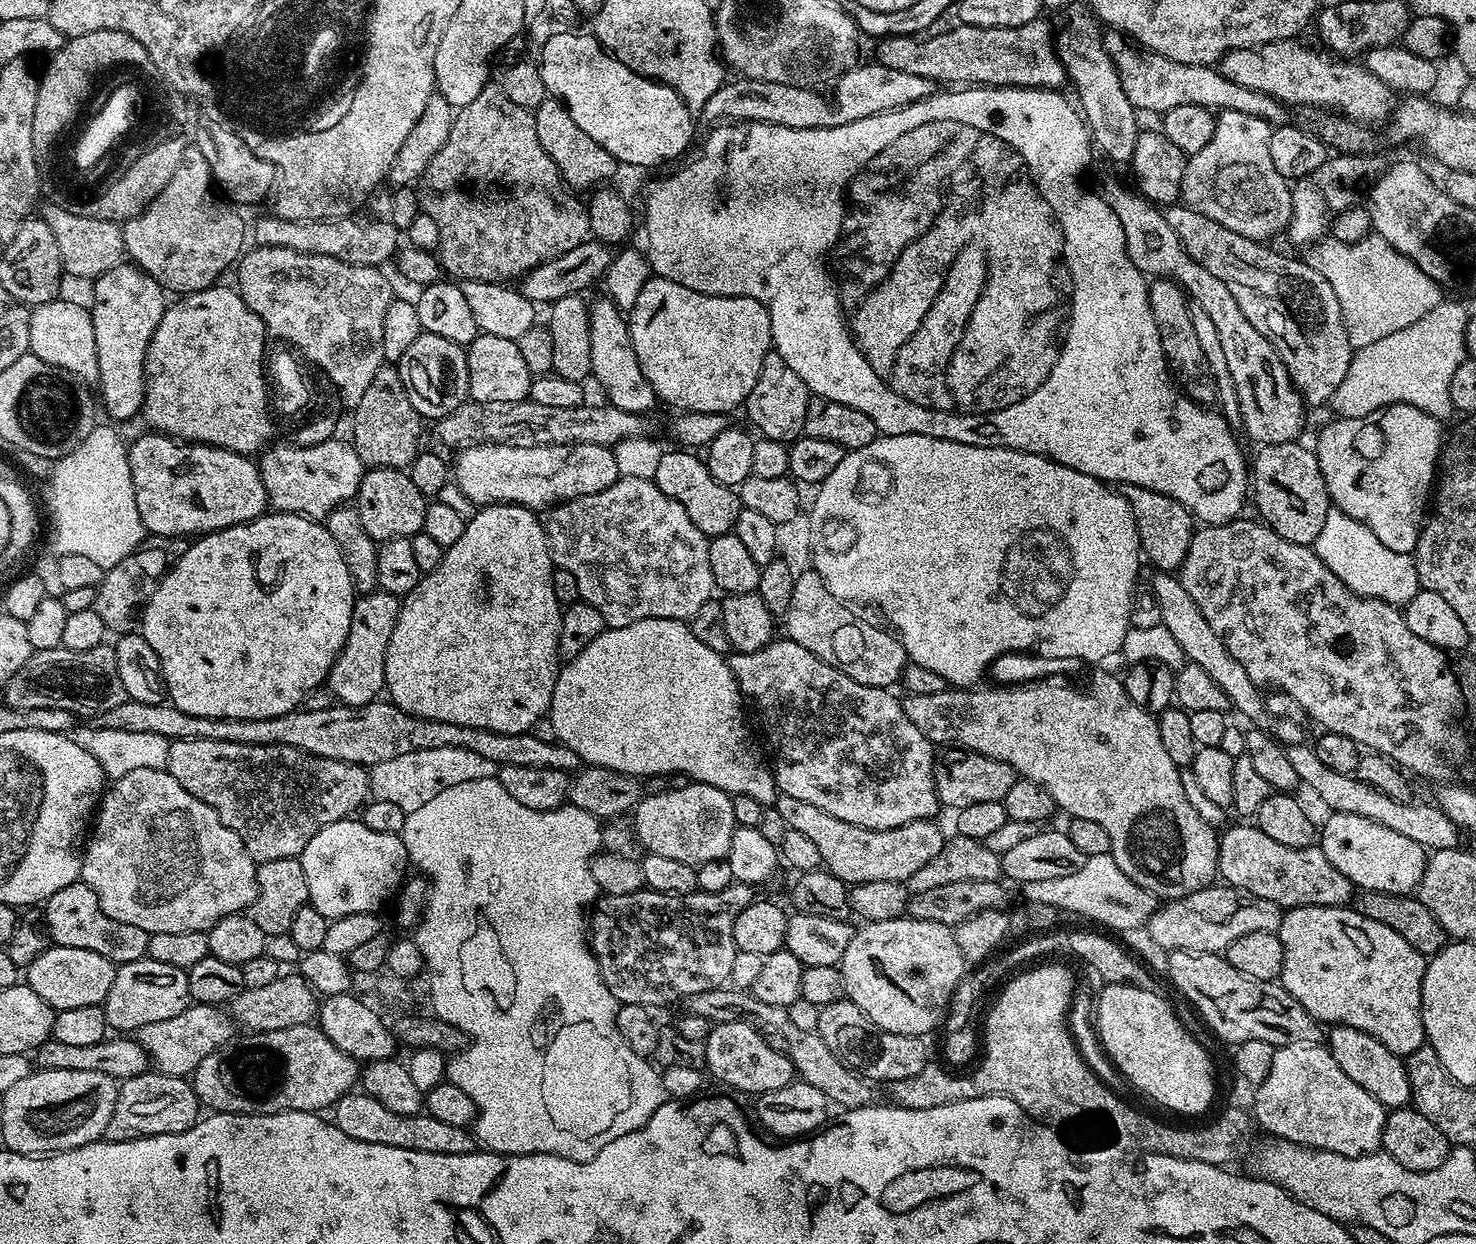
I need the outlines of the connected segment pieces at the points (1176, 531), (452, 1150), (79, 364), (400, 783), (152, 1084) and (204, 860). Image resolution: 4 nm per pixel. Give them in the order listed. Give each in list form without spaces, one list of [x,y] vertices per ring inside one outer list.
[[[1133,484],[1119,485],[1118,491],[1126,498],[1130,506],[1130,514],[1134,514],[1134,526],[1138,526],[1140,551],[1143,559],[1154,569],[1175,573],[1186,558],[1186,550],[1190,550],[1194,517],[1191,512],[1174,498],[1166,498],[1166,494],[1158,494],[1154,490],[1146,490]]]
[[[363,1090],[345,1092],[331,1109],[330,1119],[338,1130],[342,1130],[342,1134],[358,1142],[370,1142],[378,1146],[398,1146],[402,1150],[422,1150],[426,1154],[470,1154],[478,1148],[473,1133],[468,1128],[449,1126],[427,1114],[394,1114],[386,1110],[382,1102],[374,1102],[374,1098],[370,1098]]]
[[[59,298],[37,304],[31,309],[30,342],[31,355],[50,362],[55,368],[74,374],[86,386],[95,385],[98,381],[98,350],[94,346],[94,322],[91,311],[64,302]]]
[[[460,747],[411,751],[410,754],[402,754],[401,757],[373,765],[369,771],[369,793],[373,799],[393,803],[407,814],[426,806],[435,795],[450,786],[494,778],[497,772],[497,765]]]
[[[149,1070],[119,1085],[114,1110],[110,1114],[103,1139],[111,1142],[141,1140],[158,1134],[178,1134],[194,1127],[201,1116],[201,1100],[185,1077],[167,1076],[165,1072]]]
[[[165,769],[158,770],[130,770],[122,778],[111,781],[110,787],[105,791],[94,816],[94,823],[90,828],[90,835],[82,848],[82,859],[80,861],[80,880],[94,894],[98,894],[98,906],[110,914],[117,922],[126,922],[130,926],[138,926],[149,934],[161,932],[162,934],[182,934],[183,932],[207,932],[216,923],[227,916],[235,916],[243,913],[256,897],[256,861],[250,858],[246,846],[242,846],[242,838],[230,826],[222,822],[222,818],[206,802],[194,798],[187,790],[182,790],[178,782]]]

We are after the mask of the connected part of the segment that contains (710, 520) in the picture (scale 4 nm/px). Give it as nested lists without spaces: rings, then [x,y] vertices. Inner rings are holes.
[[[665,450],[662,454],[662,462],[658,462],[658,474],[656,475],[656,485],[662,494],[674,498],[682,510],[686,510],[686,515],[702,534],[709,538],[713,536],[726,536],[735,529],[738,522],[738,514],[741,510],[740,493],[736,488],[728,488],[714,474],[710,474],[707,463],[700,460],[695,451],[676,450],[671,452]]]

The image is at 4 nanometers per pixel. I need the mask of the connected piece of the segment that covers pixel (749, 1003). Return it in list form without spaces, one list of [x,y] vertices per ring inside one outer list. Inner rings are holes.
[[[731,987],[715,988],[706,990],[697,996],[690,996],[686,1001],[688,1012],[701,1015],[702,1018],[711,1020],[713,1025],[725,1024],[726,1022],[746,1022],[752,1025],[758,1032],[765,1034],[773,1032],[782,1035],[787,1040],[787,1054],[796,1065],[796,1076],[803,1083],[810,1086],[818,1086],[822,1094],[828,1096],[833,1105],[841,1104],[844,1110],[863,1108],[871,1105],[873,1085],[863,1076],[847,1068],[838,1057],[822,1042],[818,1033],[810,1030],[801,1030],[790,1022],[790,1014],[787,1008],[782,1006],[769,1006],[766,1002],[758,1002],[758,998],[748,990],[733,990]]]

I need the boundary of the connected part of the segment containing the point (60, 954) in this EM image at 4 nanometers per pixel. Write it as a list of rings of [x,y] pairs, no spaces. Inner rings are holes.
[[[50,946],[34,962],[30,962],[26,969],[26,983],[29,988],[42,998],[42,1002],[49,1004],[56,1012],[74,1010],[74,1006],[103,1005],[106,994],[110,994],[110,982],[114,982],[117,965],[111,964],[102,954],[94,954],[94,950],[78,950],[74,946]]]

